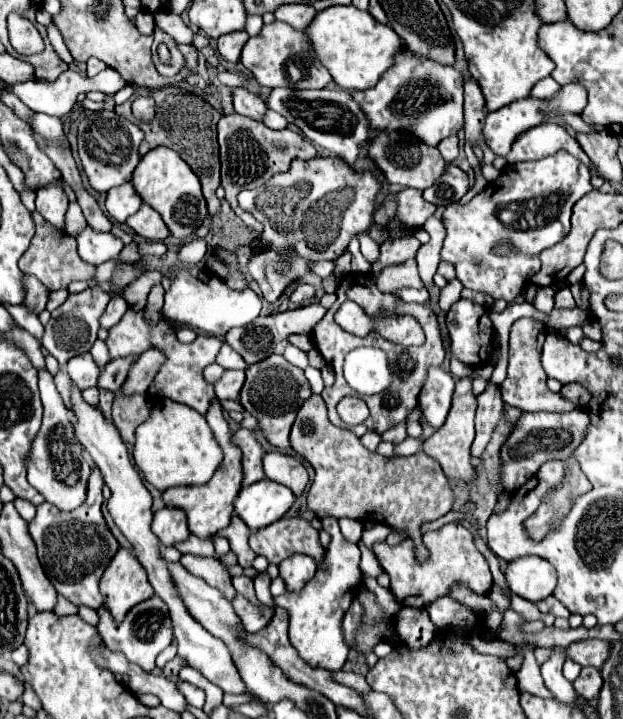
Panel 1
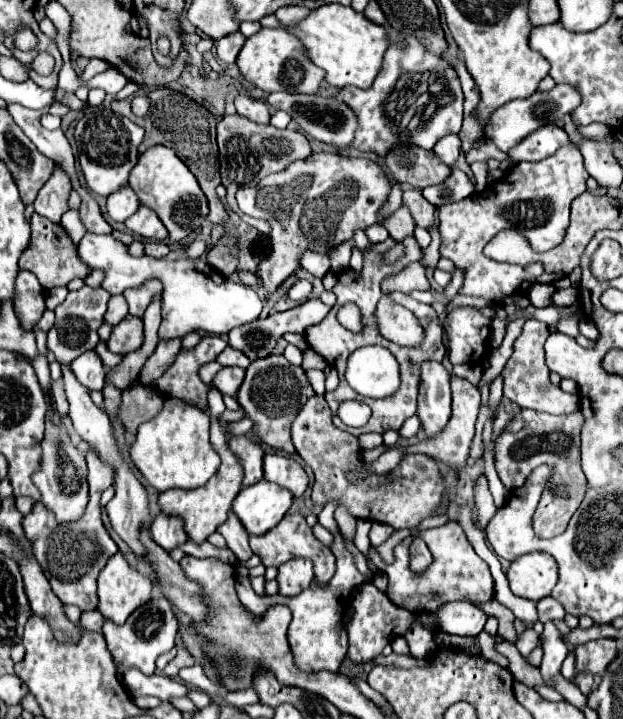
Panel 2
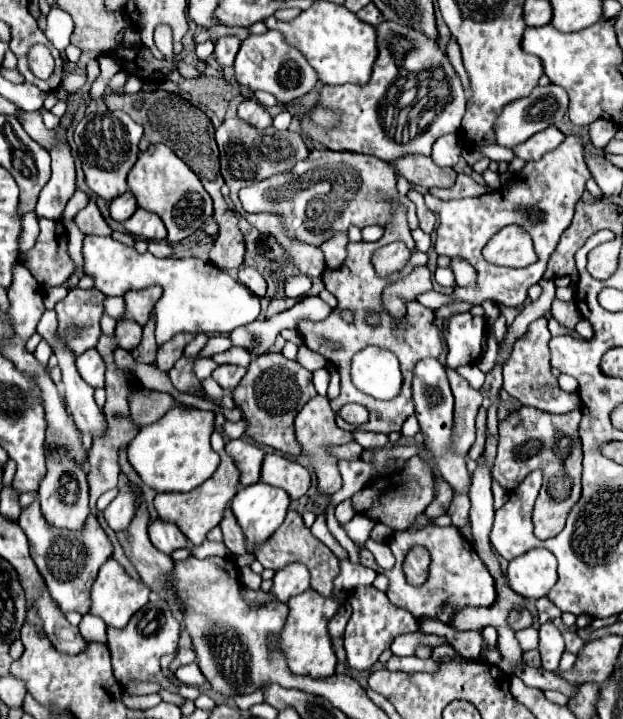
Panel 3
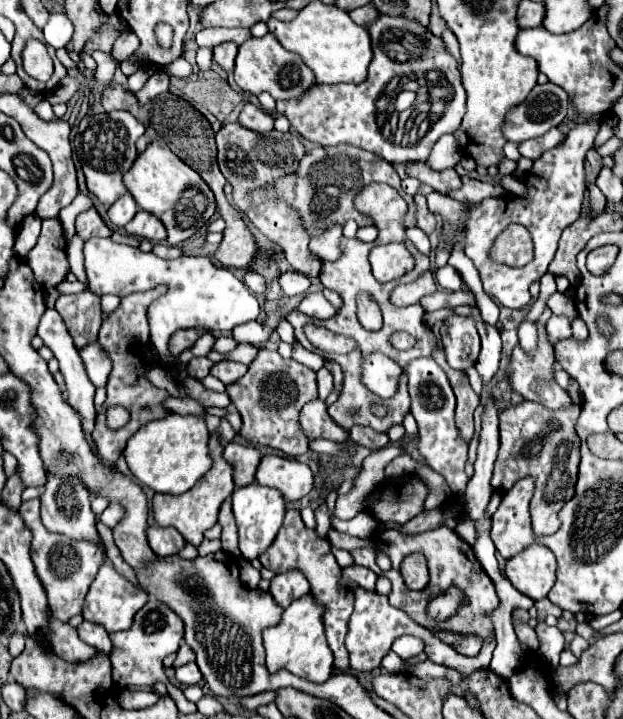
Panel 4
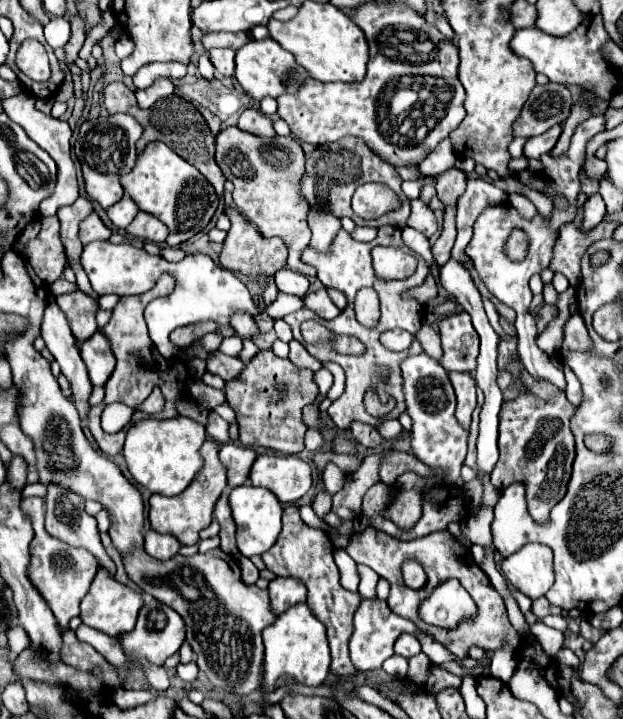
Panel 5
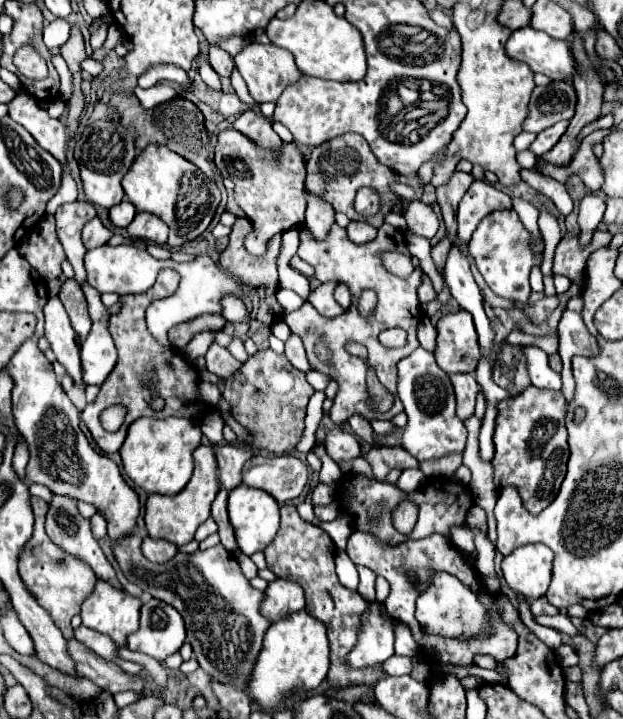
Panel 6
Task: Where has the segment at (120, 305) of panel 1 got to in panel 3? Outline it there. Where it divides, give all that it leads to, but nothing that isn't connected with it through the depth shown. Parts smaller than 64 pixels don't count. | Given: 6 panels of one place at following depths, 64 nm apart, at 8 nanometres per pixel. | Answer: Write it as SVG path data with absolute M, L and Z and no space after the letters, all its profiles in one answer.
M118 296L118 298L106 298L104 308L106 308L108 316L112 316L114 320L118 320L124 314L124 298L122 296Z

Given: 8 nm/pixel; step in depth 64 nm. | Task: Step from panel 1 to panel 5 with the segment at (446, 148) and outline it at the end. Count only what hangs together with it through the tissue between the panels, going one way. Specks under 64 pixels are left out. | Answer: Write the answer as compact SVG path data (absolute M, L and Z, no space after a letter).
M446 138L446 140L442 140L442 142L426 156L426 160L424 160L418 168L420 168L422 176L436 176L436 174L440 174L440 172L452 168L454 162L456 162L456 152L454 152L454 148L452 148L452 140Z

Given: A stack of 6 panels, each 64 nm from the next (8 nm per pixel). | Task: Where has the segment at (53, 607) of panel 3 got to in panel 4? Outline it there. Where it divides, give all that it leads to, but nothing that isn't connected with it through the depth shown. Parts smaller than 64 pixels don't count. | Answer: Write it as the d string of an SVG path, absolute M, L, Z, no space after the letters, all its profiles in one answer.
M48 614L48 638L52 650L68 662L84 662L96 654L96 648L80 640L74 626L68 622L58 622L52 614Z

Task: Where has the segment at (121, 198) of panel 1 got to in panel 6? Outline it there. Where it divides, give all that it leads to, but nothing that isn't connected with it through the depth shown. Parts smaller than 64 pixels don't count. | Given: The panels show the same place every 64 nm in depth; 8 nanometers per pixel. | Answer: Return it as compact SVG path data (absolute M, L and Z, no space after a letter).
M124 198L120 204L110 208L110 222L118 228L126 228L134 220L134 216L136 216L136 208L134 204L130 204L128 198Z

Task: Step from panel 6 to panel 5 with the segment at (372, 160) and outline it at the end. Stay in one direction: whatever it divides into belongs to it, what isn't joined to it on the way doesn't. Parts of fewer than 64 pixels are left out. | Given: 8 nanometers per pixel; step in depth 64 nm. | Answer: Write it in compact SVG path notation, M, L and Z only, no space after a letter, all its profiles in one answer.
M354 136L342 138L332 144L318 146L306 158L306 172L300 180L300 194L308 202L308 206L314 210L332 212L338 218L342 218L342 216L358 218L358 226L368 226L368 220L356 216L350 208L350 200L352 200L354 190L366 182L382 182L382 184L390 186L394 192L400 192L400 200L410 208L410 200L404 196L404 192L400 188L402 178L398 176L394 166L380 160L374 152L370 152L370 148L360 138L354 138Z

